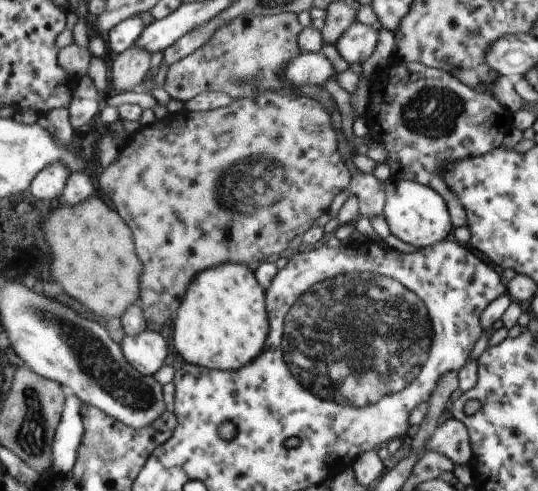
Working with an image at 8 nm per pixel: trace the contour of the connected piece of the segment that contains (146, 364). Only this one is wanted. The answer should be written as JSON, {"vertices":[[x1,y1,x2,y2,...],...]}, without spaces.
{"vertices":[[147,329,139,336,126,335,121,343,128,363,143,376,156,374,168,360,170,346,162,333]]}

